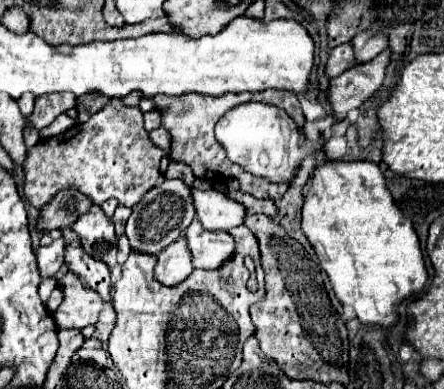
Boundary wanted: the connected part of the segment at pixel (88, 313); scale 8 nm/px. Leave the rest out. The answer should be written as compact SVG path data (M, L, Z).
M72 272L64 274L58 280L58 288L62 290L62 304L58 306L54 320L58 328L84 328L88 324L96 324L98 314L102 310L102 298L92 288L86 288L78 276Z

